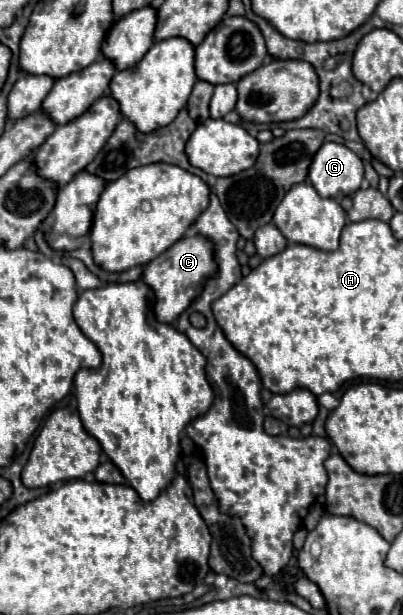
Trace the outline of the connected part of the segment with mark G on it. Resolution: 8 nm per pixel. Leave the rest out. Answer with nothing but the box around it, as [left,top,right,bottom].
[308,143,364,201]

